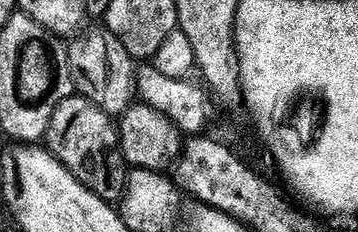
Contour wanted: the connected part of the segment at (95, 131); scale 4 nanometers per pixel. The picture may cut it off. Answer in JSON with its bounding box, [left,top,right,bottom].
[44,95,128,203]

